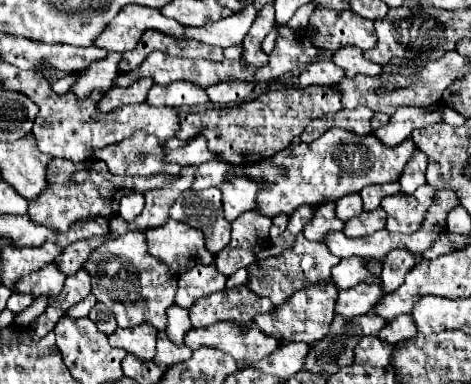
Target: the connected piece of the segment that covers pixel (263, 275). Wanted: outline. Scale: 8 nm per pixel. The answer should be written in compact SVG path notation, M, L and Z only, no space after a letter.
M299 232L295 244L291 248L287 248L283 254L253 262L247 268L249 280L245 286L249 286L249 290L253 290L257 296L269 298L275 306L279 306L279 304L287 302L293 292L297 292L309 284L317 284L321 280L327 280L331 276L331 266L335 266L337 262L339 262L339 258L327 250L325 242L309 242Z

